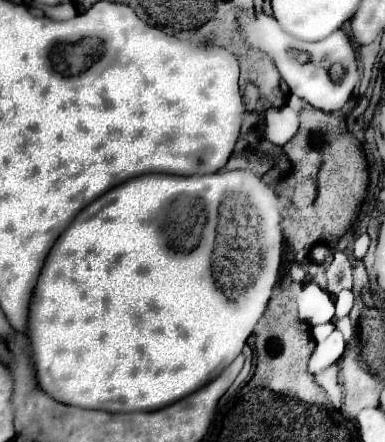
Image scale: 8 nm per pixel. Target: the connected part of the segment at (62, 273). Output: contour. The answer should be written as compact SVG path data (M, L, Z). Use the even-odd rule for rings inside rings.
M223 171L215 173L215 175L167 175L167 173L147 173L147 175L139 175L139 177L133 177L113 189L109 189L107 193L103 193L99 199L95 199L93 203L89 203L75 219L73 223L67 227L67 231L57 239L57 243L53 245L53 249L49 251L47 255L47 261L41 269L41 275L39 275L39 281L37 281L37 287L35 287L35 301L31 305L31 313L29 313L29 327L27 327L27 337L31 341L31 347L33 347L33 355L35 355L35 365L37 365L37 379L39 379L39 387L51 395L53 399L57 399L59 403L65 403L65 405L75 405L75 407L81 407L81 409L101 409L101 411L109 411L109 413L131 413L131 411L157 411L157 409L163 409L191 393L195 393L197 389L201 389L203 385L207 385L209 381L215 379L215 371L217 367L221 365L221 371L225 369L225 365L231 365L231 361L241 353L241 349L245 347L249 335L253 333L255 325L257 325L257 319L259 317L251 317L251 313L247 313L247 309L243 307L243 301L239 301L235 305L235 301L227 301L223 297L221 291L217 291L217 285L215 285L215 279L213 279L213 273L211 273L211 255L213 255L213 247L215 247L215 223L217 223L217 209L223 201Z

